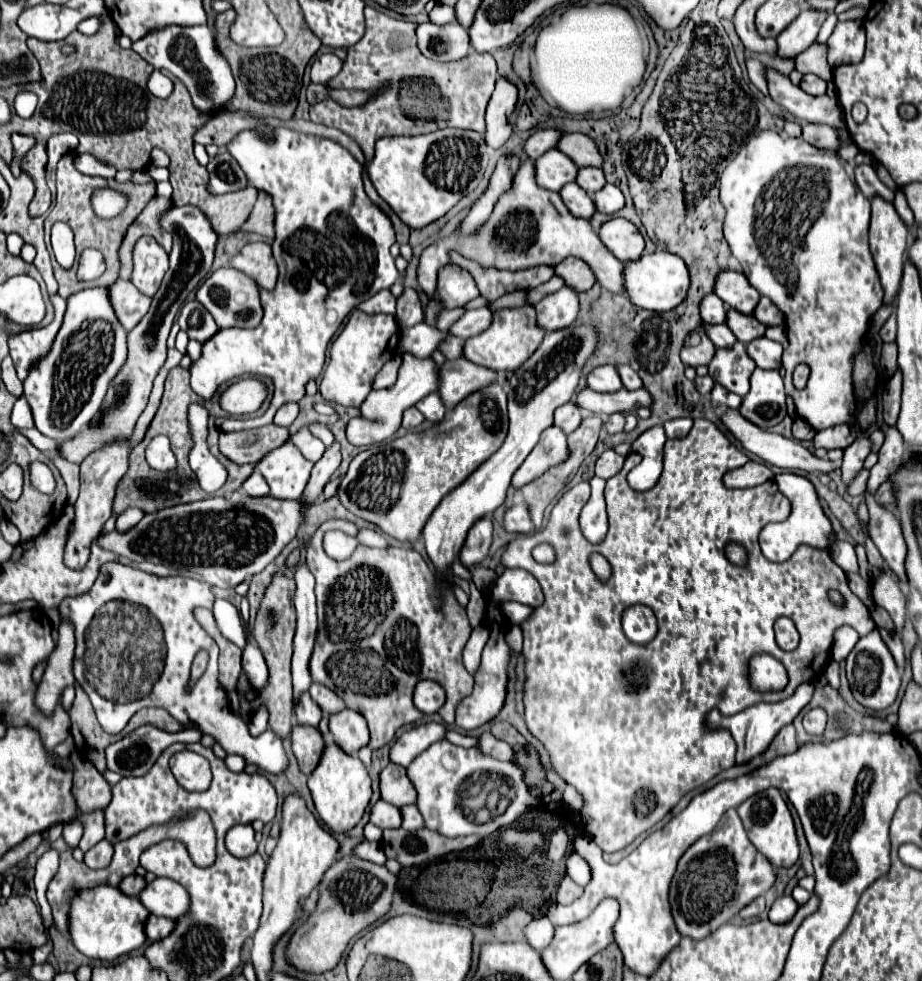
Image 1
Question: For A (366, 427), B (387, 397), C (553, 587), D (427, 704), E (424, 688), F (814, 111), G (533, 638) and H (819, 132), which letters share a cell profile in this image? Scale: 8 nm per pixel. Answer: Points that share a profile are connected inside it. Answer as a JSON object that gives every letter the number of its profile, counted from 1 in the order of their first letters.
{"A":1,"B":1,"C":2,"D":3,"E":3,"F":4,"G":2,"H":5}

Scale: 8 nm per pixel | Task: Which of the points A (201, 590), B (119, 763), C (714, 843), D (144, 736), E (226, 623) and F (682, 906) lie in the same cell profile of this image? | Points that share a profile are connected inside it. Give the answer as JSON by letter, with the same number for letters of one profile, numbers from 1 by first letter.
{"A":1,"B":2,"C":3,"D":2,"E":4,"F":3}

